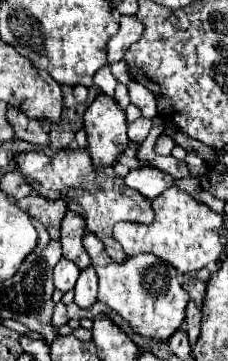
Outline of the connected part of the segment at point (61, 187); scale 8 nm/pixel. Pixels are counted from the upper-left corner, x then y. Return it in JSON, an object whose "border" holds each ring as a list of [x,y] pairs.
{"border":[[[64,149],[56,153],[54,157],[46,157],[44,153],[20,153],[16,155],[18,171],[26,179],[26,183],[42,197],[56,201],[64,199],[68,203],[68,209],[80,215],[86,221],[86,227],[90,233],[94,233],[106,247],[106,253],[118,261],[126,261],[126,253],[118,245],[118,241],[112,239],[112,227],[118,221],[130,221],[130,223],[152,223],[154,221],[154,211],[150,207],[150,201],[142,197],[138,191],[130,189],[124,179],[120,179],[112,167],[106,169],[94,169],[92,159],[86,151],[72,151]]]}

